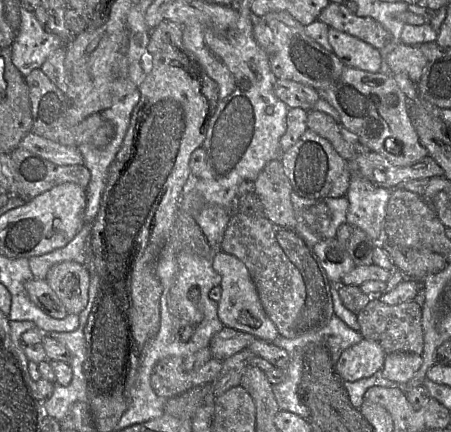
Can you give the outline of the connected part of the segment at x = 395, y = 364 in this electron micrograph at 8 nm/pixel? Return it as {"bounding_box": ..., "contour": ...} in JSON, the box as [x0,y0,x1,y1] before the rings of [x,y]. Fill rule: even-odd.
{"bounding_box":[382,352,423,385],"contour":[[[406,352],[388,353],[385,357],[382,375],[401,385],[407,384],[423,363],[422,355]]]}

